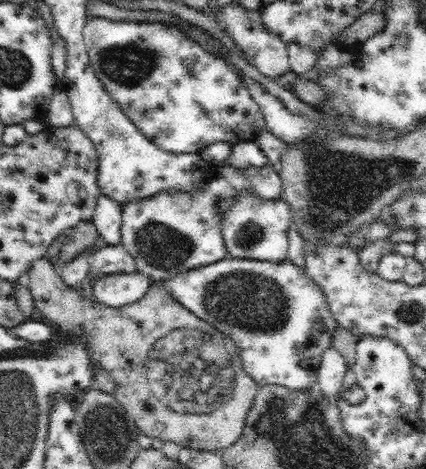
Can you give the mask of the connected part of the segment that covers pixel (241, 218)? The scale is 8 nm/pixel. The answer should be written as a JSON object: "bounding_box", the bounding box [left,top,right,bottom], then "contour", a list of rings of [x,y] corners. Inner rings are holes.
{"bounding_box":[221,191,291,263],"contour":[[[245,191],[235,197],[231,201],[231,207],[223,213],[221,234],[229,257],[285,263],[289,259],[288,231],[291,224],[290,206],[285,199],[260,199],[258,195]]]}

